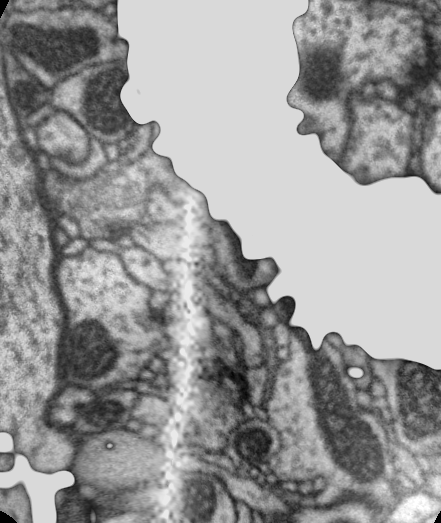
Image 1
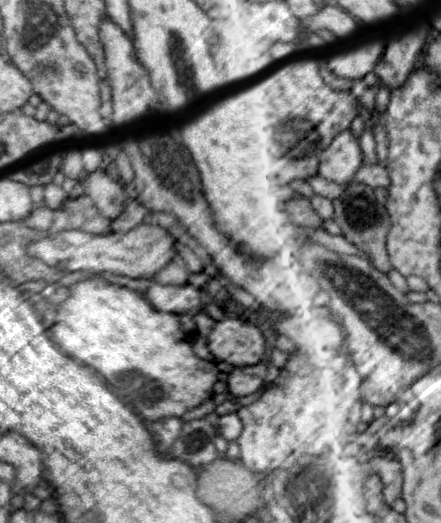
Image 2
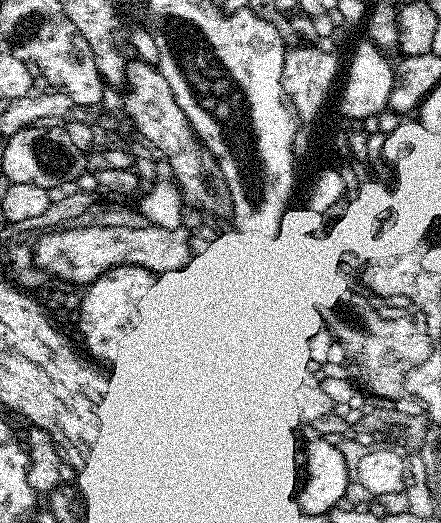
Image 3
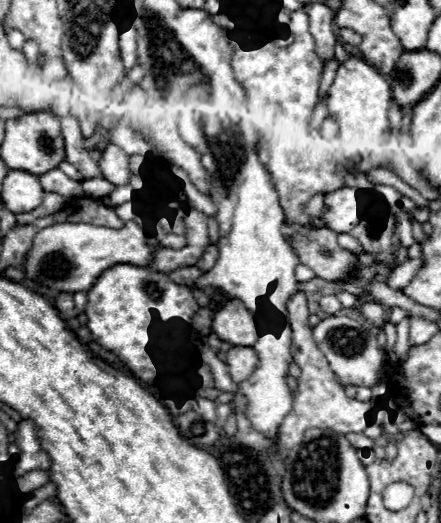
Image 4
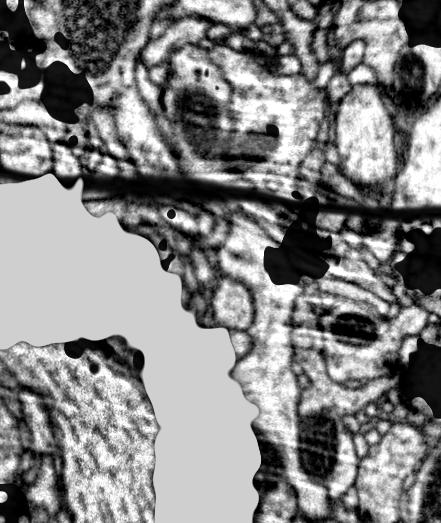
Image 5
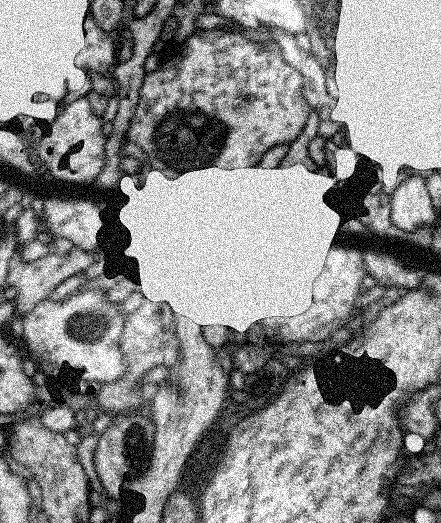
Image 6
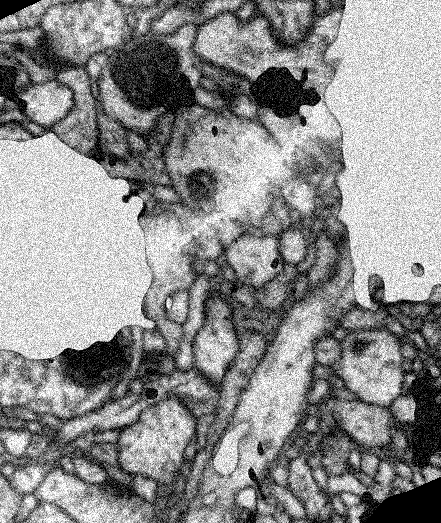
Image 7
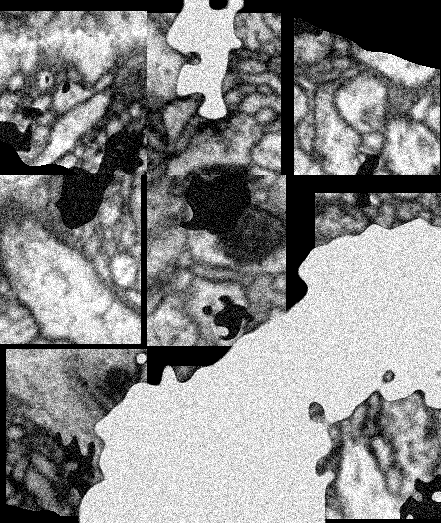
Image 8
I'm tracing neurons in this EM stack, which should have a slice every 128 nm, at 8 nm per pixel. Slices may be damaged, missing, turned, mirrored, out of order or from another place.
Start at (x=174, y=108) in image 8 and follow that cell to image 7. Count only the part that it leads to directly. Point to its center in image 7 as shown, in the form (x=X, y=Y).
(x=146, y=488)

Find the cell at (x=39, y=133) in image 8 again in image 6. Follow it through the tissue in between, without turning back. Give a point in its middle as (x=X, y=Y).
(x=9, y=388)

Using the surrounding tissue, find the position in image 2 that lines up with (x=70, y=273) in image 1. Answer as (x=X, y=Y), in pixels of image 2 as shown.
(x=67, y=328)

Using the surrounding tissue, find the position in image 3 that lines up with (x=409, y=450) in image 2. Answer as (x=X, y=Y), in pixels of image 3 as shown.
(x=419, y=437)

